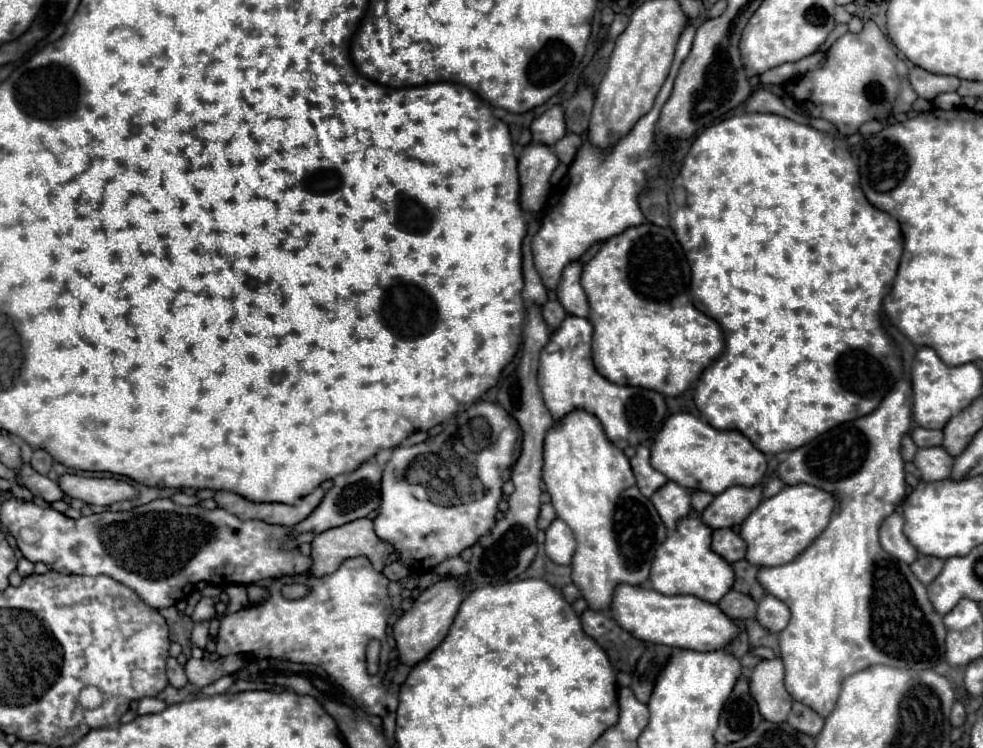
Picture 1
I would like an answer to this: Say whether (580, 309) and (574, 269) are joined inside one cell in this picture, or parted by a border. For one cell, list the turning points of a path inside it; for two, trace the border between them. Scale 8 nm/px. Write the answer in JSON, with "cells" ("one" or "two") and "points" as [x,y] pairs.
{"cells":"one","points":[[566,288]]}

